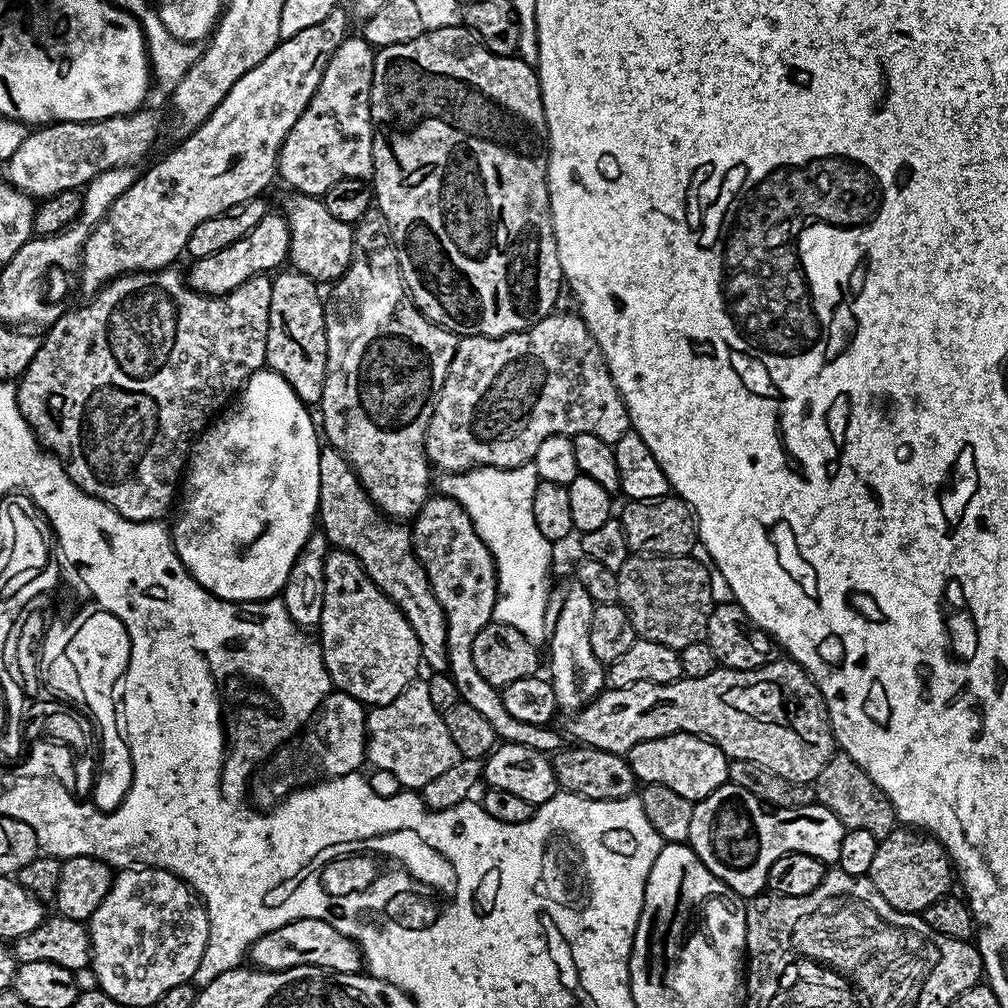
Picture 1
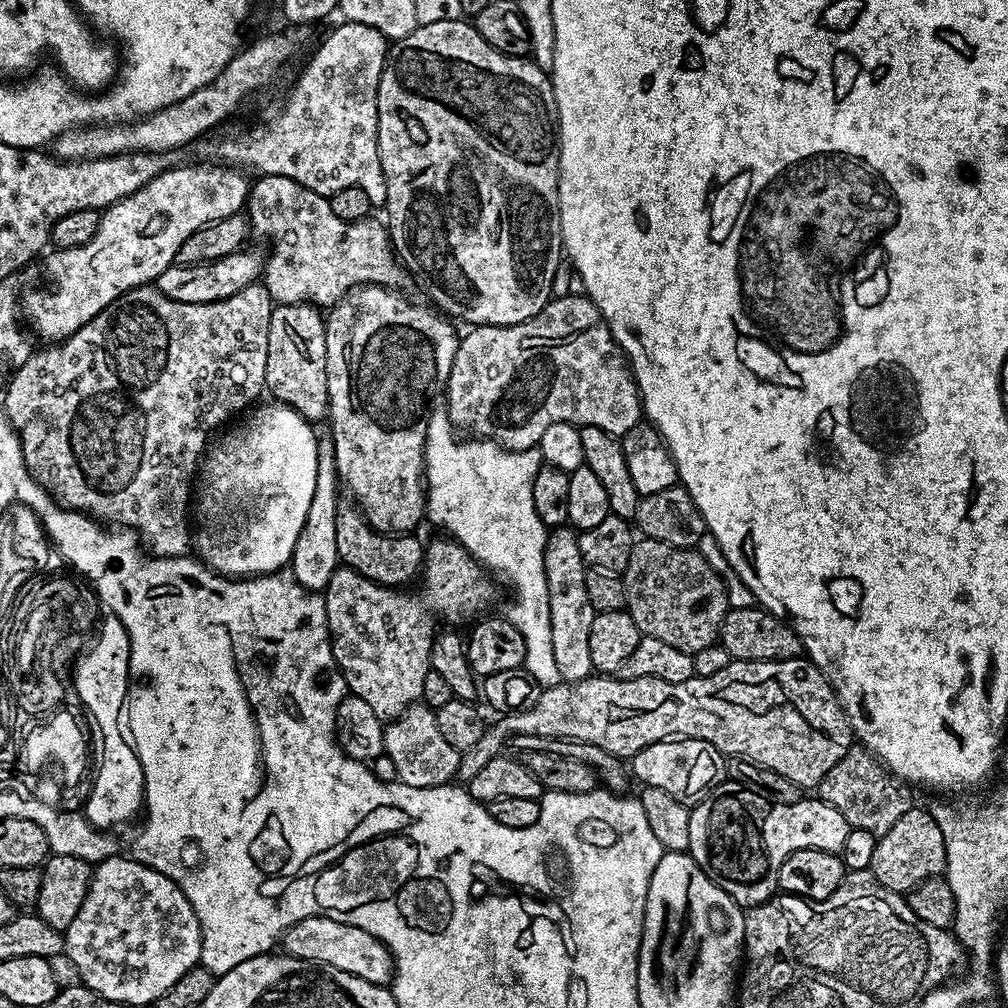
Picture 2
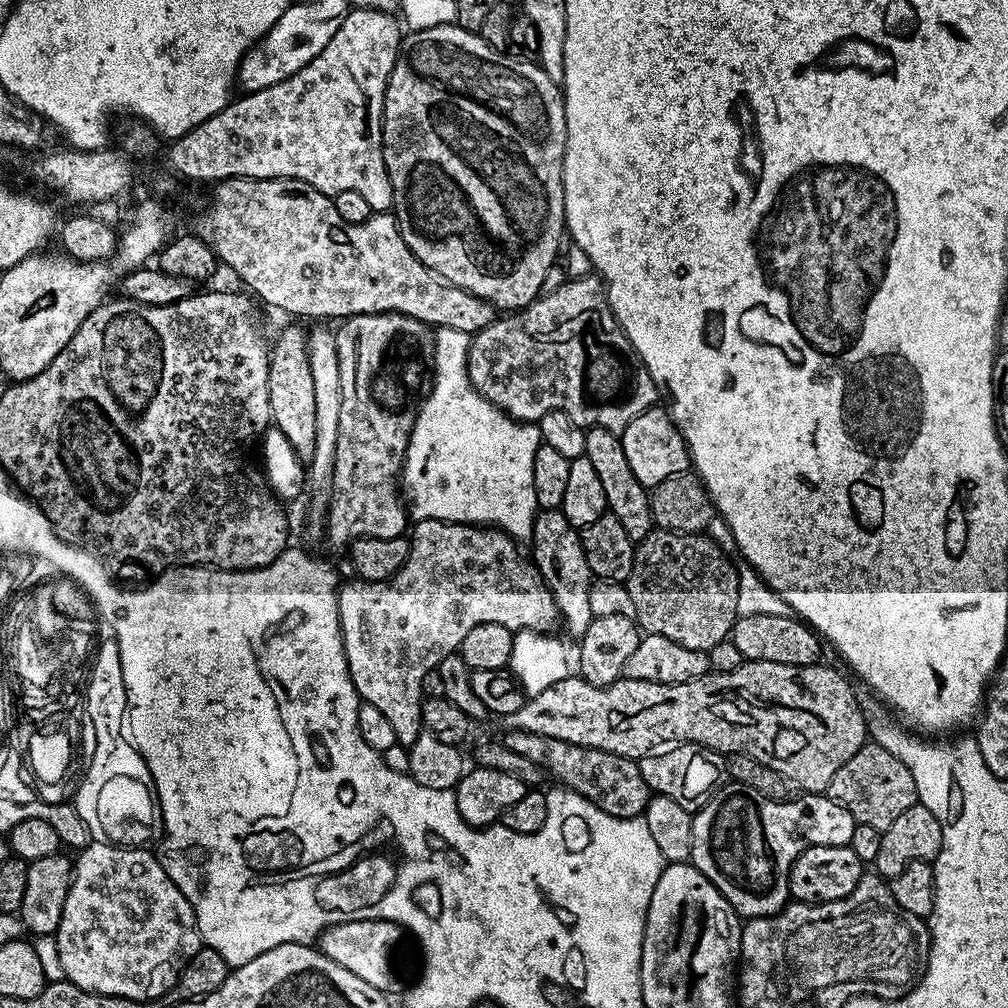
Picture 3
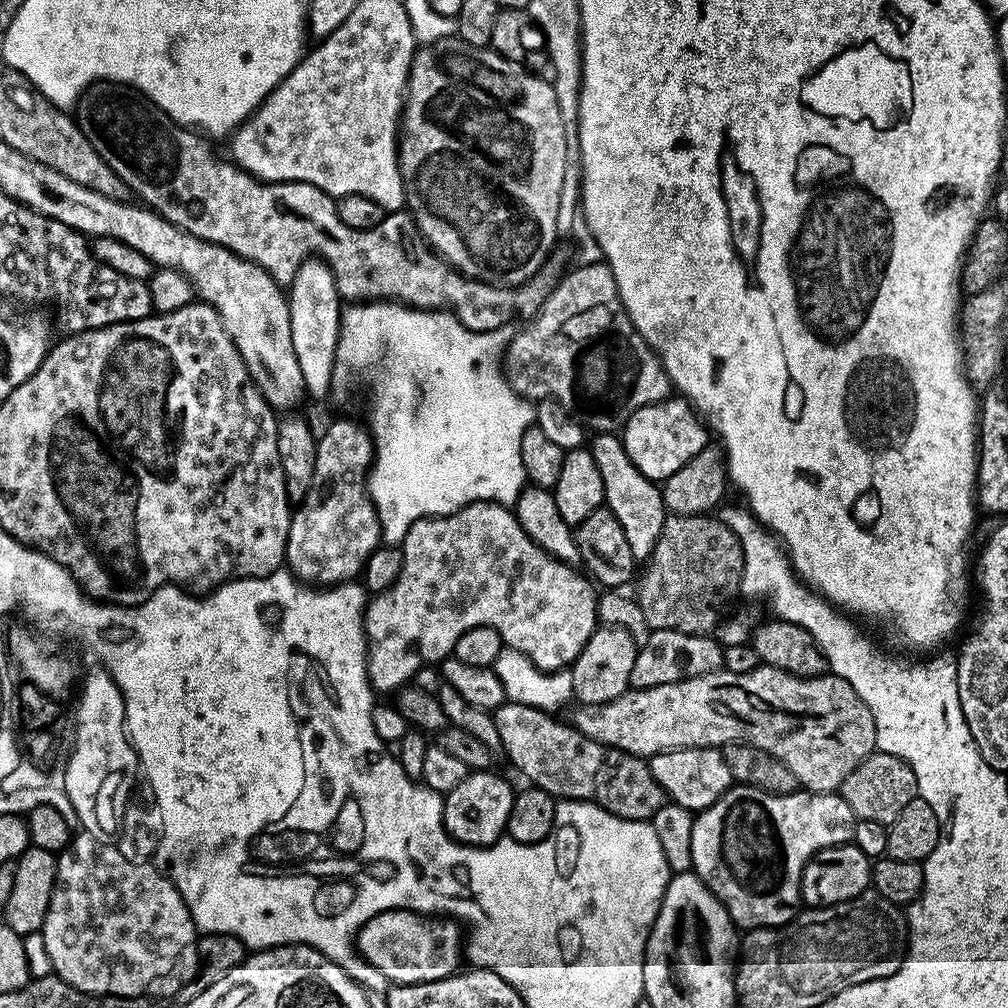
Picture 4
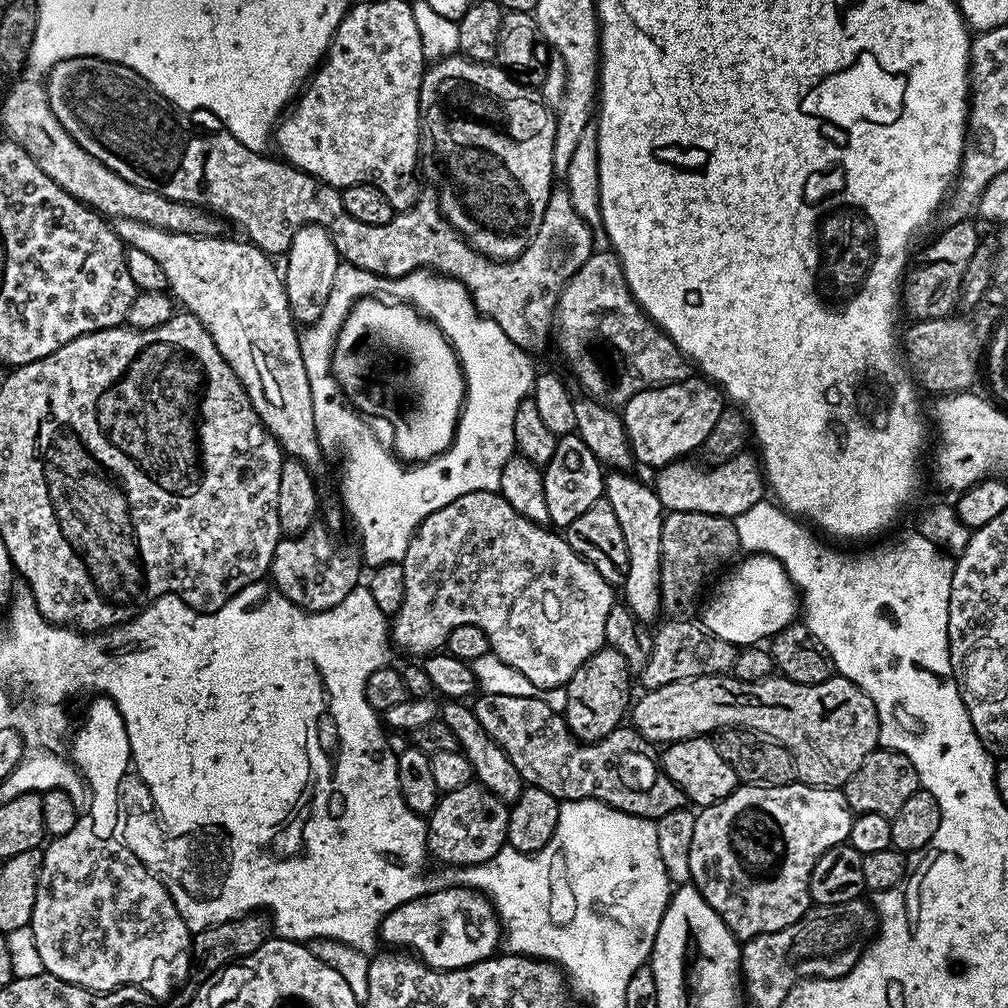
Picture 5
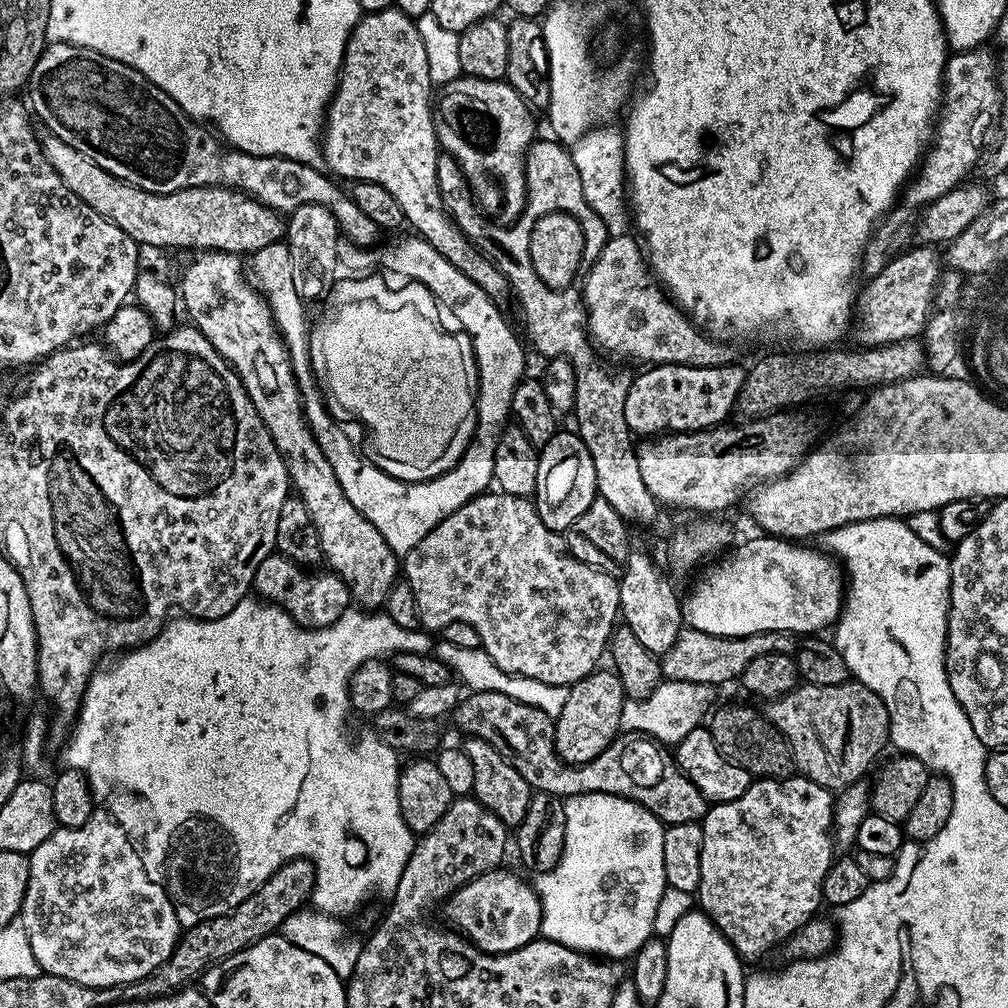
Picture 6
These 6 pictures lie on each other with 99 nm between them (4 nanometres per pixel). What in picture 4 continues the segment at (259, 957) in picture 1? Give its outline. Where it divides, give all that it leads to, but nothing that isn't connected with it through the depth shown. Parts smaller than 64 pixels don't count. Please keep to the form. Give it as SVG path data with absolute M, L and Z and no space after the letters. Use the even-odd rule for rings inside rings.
M391 908L363 921L354 939L361 958L392 984L445 980L462 964L462 928L452 918L429 918L408 908Z

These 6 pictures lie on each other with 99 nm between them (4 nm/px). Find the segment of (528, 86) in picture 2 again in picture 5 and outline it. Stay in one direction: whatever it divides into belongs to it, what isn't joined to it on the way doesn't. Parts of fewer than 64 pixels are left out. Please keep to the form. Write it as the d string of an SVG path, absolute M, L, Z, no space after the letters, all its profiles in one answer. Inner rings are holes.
M463 54L448 56L437 60L425 71L420 87L420 159L419 171L429 185L436 188L440 196L440 209L444 219L457 229L457 231L480 253L489 260L507 262L522 255L528 248L528 243L538 234L538 226L542 226L542 214L546 214L546 206L550 202L550 194L554 190L554 130L556 129L556 117L549 101L539 91L527 88L519 84L519 79L513 78L499 64L483 64L477 60L470 60Z

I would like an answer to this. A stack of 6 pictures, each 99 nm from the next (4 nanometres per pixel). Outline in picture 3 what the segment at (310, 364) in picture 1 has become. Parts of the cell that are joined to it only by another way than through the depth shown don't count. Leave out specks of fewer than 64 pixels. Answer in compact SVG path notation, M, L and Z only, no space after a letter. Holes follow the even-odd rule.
M288 322L276 336L268 357L268 389L270 390L270 410L272 424L286 438L301 462L314 458L315 415L314 380L310 375L308 357L308 332L300 329L296 322Z

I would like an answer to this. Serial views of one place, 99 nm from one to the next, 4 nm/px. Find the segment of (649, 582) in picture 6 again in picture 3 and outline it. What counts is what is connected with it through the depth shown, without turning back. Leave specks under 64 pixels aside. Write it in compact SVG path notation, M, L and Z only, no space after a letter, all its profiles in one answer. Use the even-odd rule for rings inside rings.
M602 428L587 429L586 450L583 456L594 465L594 471L602 481L608 512L614 518L618 518L618 522L622 522L633 542L644 540L646 534L654 527L650 510L650 492L642 486L642 482L638 482L638 478L634 478L634 470L630 470L630 462L626 462L626 450L622 450L619 435Z

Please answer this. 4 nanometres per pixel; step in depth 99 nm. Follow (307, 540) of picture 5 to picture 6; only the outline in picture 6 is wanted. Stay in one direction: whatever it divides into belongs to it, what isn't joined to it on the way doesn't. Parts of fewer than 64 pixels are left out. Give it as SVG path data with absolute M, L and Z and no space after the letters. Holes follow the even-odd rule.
M273 554L262 558L262 562L252 579L252 588L259 599L282 609L301 628L325 628L334 622L338 622L338 618L342 618L342 614L348 611L353 603L352 592L349 591L344 580L337 576L335 572L331 570L323 570L324 572L314 571L318 570L309 570L284 555Z

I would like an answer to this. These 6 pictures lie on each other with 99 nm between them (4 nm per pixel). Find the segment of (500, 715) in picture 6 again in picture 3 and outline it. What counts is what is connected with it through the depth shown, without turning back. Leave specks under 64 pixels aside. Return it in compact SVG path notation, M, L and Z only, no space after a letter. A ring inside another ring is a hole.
M509 731L507 735L503 737L502 743L510 746L510 750L530 758L530 762L538 762L538 766L551 779L553 776L563 787L598 806L598 810L618 818L635 820L643 817L650 799L650 789L646 786L646 778L642 778L642 770L637 761L597 748L569 746L565 740L546 738L533 732Z

